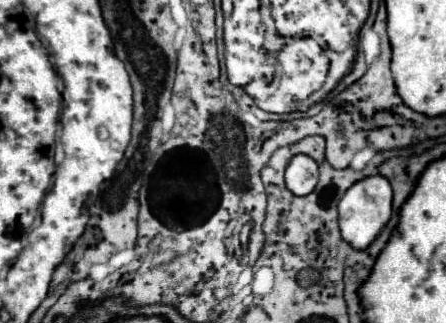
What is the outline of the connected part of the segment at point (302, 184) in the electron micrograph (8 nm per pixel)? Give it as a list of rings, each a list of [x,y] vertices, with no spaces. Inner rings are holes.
[[[299,153],[293,157],[285,169],[287,189],[299,197],[309,195],[317,185],[317,163],[309,155]]]

